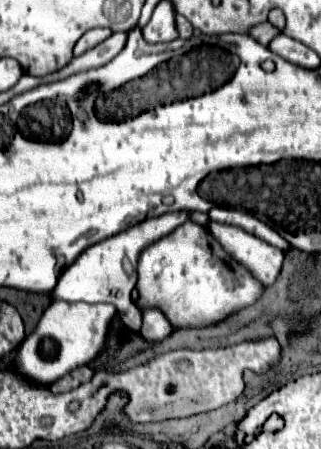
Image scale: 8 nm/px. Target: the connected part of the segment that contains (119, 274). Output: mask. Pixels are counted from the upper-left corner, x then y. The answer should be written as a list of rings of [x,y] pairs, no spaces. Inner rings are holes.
[[[178,211],[178,213],[166,213],[166,217],[152,217],[152,219],[146,219],[146,221],[142,221],[142,225],[134,225],[134,229],[126,229],[126,233],[116,233],[114,237],[108,237],[106,241],[100,241],[98,245],[92,245],[90,249],[86,249],[86,253],[82,253],[82,257],[78,257],[78,261],[74,261],[74,265],[70,265],[70,269],[66,269],[66,273],[62,273],[62,281],[58,281],[58,289],[54,289],[54,299],[62,299],[62,301],[70,301],[70,303],[74,303],[74,301],[86,301],[86,303],[112,303],[112,305],[116,305],[116,309],[120,311],[120,315],[122,315],[122,321],[124,321],[124,325],[128,325],[128,329],[132,329],[132,331],[140,331],[140,327],[142,327],[142,313],[140,313],[140,309],[138,309],[138,307],[136,307],[136,305],[132,303],[132,299],[130,299],[130,293],[132,293],[132,287],[136,287],[136,261],[138,261],[138,255],[140,255],[140,251],[142,251],[142,249],[144,249],[146,245],[150,245],[150,243],[154,243],[154,241],[158,239],[158,237],[162,237],[162,233],[170,233],[170,231],[174,231],[176,227],[180,227],[182,223],[186,223],[186,221],[190,221],[190,211]],[[128,251],[134,251],[134,261],[130,261],[130,259],[128,259]],[[126,261],[130,261],[130,263],[132,263],[132,273],[130,273],[130,271],[128,271],[126,267],[124,267],[124,263],[126,263]]]

